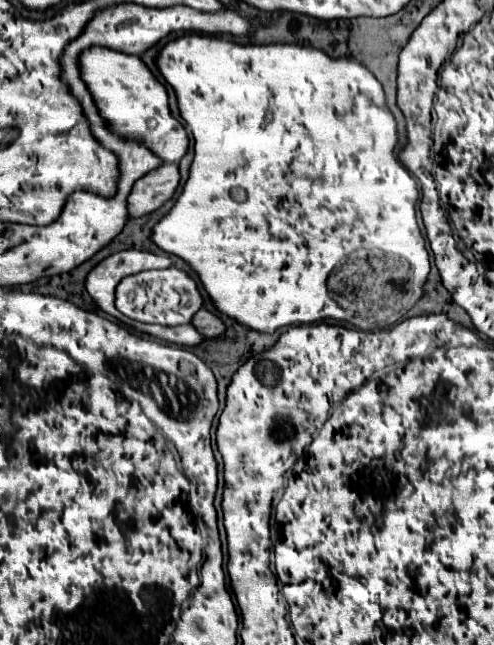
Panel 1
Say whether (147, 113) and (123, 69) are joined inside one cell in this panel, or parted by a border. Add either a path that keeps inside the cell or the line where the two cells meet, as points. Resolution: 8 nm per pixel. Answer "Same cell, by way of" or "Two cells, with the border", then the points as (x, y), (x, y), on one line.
Same cell, by way of (142, 113), (113, 80)

